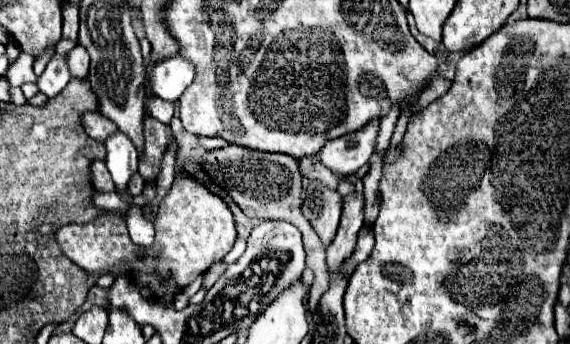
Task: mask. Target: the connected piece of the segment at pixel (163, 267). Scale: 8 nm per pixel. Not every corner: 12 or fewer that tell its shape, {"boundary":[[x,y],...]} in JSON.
{"boundary":[[181,167],[149,247],[121,213],[63,225],[89,275],[131,267],[137,289],[175,297],[237,239],[229,205]]}

